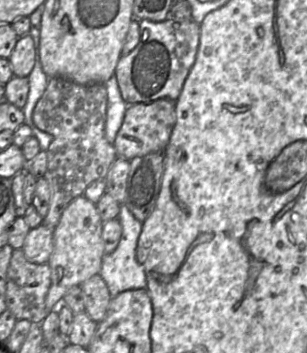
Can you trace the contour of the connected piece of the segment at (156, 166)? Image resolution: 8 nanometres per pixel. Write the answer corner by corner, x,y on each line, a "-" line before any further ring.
154,152
130,160
125,205
144,222
154,210
164,172
164,152

